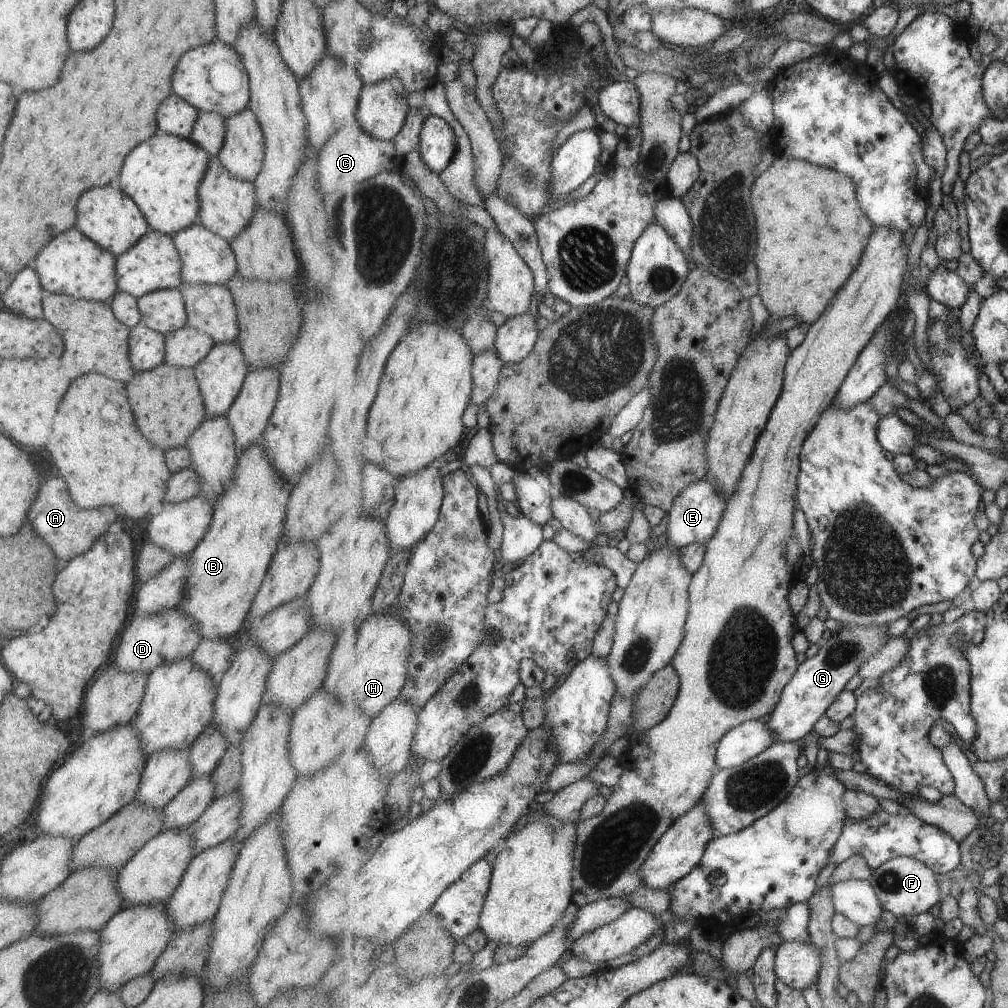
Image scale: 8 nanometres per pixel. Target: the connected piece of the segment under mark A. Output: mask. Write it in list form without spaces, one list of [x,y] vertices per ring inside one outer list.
[[[51,478],[47,482],[41,481],[36,499],[29,507],[26,518],[34,531],[51,546],[55,556],[68,561],[87,552],[103,533],[108,532],[109,524],[119,520],[120,514],[113,512],[113,508],[84,509],[77,506],[70,497],[65,480]]]

